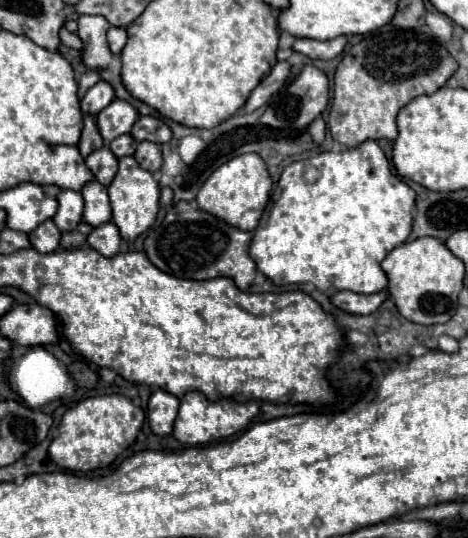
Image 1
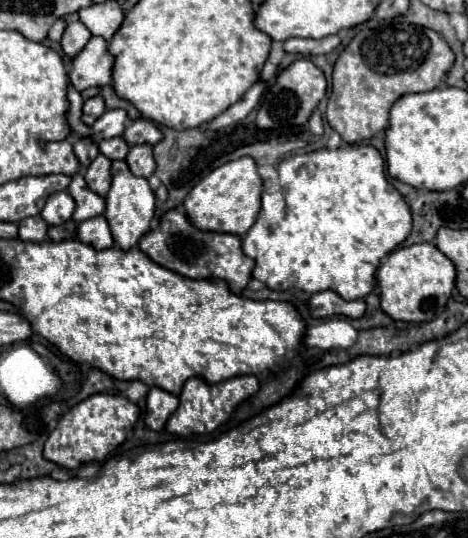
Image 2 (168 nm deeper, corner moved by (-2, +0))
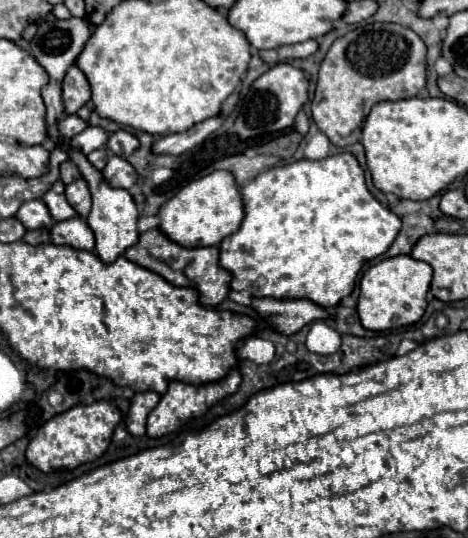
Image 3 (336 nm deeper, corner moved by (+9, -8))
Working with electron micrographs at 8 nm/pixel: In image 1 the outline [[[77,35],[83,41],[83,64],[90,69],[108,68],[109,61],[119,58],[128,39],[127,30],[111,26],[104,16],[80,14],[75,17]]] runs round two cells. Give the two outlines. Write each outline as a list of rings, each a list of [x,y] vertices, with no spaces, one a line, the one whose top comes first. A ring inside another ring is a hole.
[[[80,14],[75,17],[78,30],[77,35],[83,41],[83,64],[90,69],[101,70],[108,68],[109,61],[115,59],[109,50],[107,32],[112,27],[104,16]]]
[[[110,27],[107,32],[107,42],[109,50],[115,58],[119,58],[121,50],[125,47],[128,39],[127,30],[123,28]]]

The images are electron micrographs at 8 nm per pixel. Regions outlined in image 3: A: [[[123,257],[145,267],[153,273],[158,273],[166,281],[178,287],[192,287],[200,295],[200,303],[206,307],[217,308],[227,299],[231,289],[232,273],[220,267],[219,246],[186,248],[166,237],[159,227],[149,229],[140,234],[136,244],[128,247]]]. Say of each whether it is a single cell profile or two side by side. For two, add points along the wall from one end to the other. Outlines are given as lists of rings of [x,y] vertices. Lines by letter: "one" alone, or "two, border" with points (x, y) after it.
A: one

